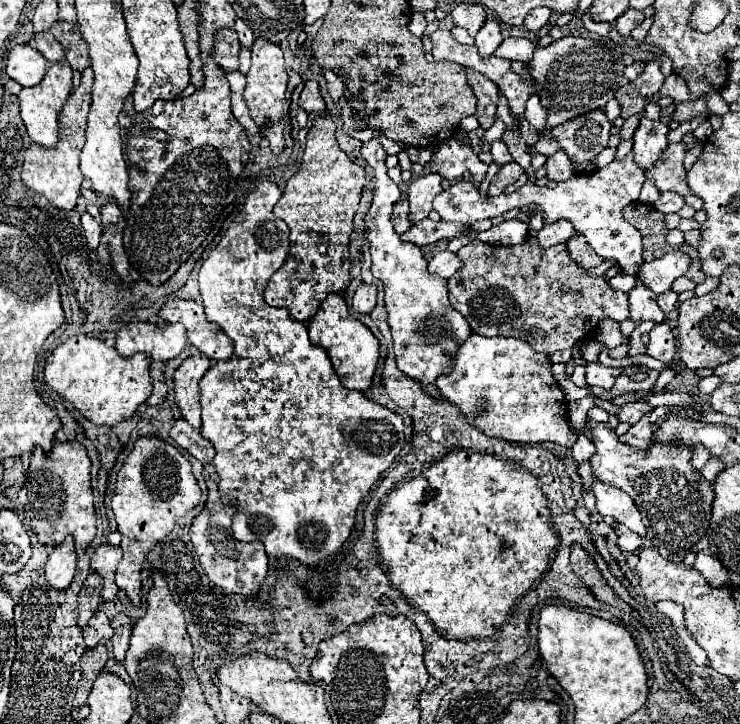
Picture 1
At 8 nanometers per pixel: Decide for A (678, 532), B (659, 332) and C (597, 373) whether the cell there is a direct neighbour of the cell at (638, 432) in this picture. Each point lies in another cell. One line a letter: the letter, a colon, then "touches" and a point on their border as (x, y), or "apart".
A: touches (634, 446)
B: apart
C: apart

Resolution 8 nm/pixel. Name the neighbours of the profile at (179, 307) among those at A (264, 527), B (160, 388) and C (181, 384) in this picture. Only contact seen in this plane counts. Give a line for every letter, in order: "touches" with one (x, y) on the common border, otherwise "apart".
A: touches (220, 328)
B: apart
C: touches (207, 356)

